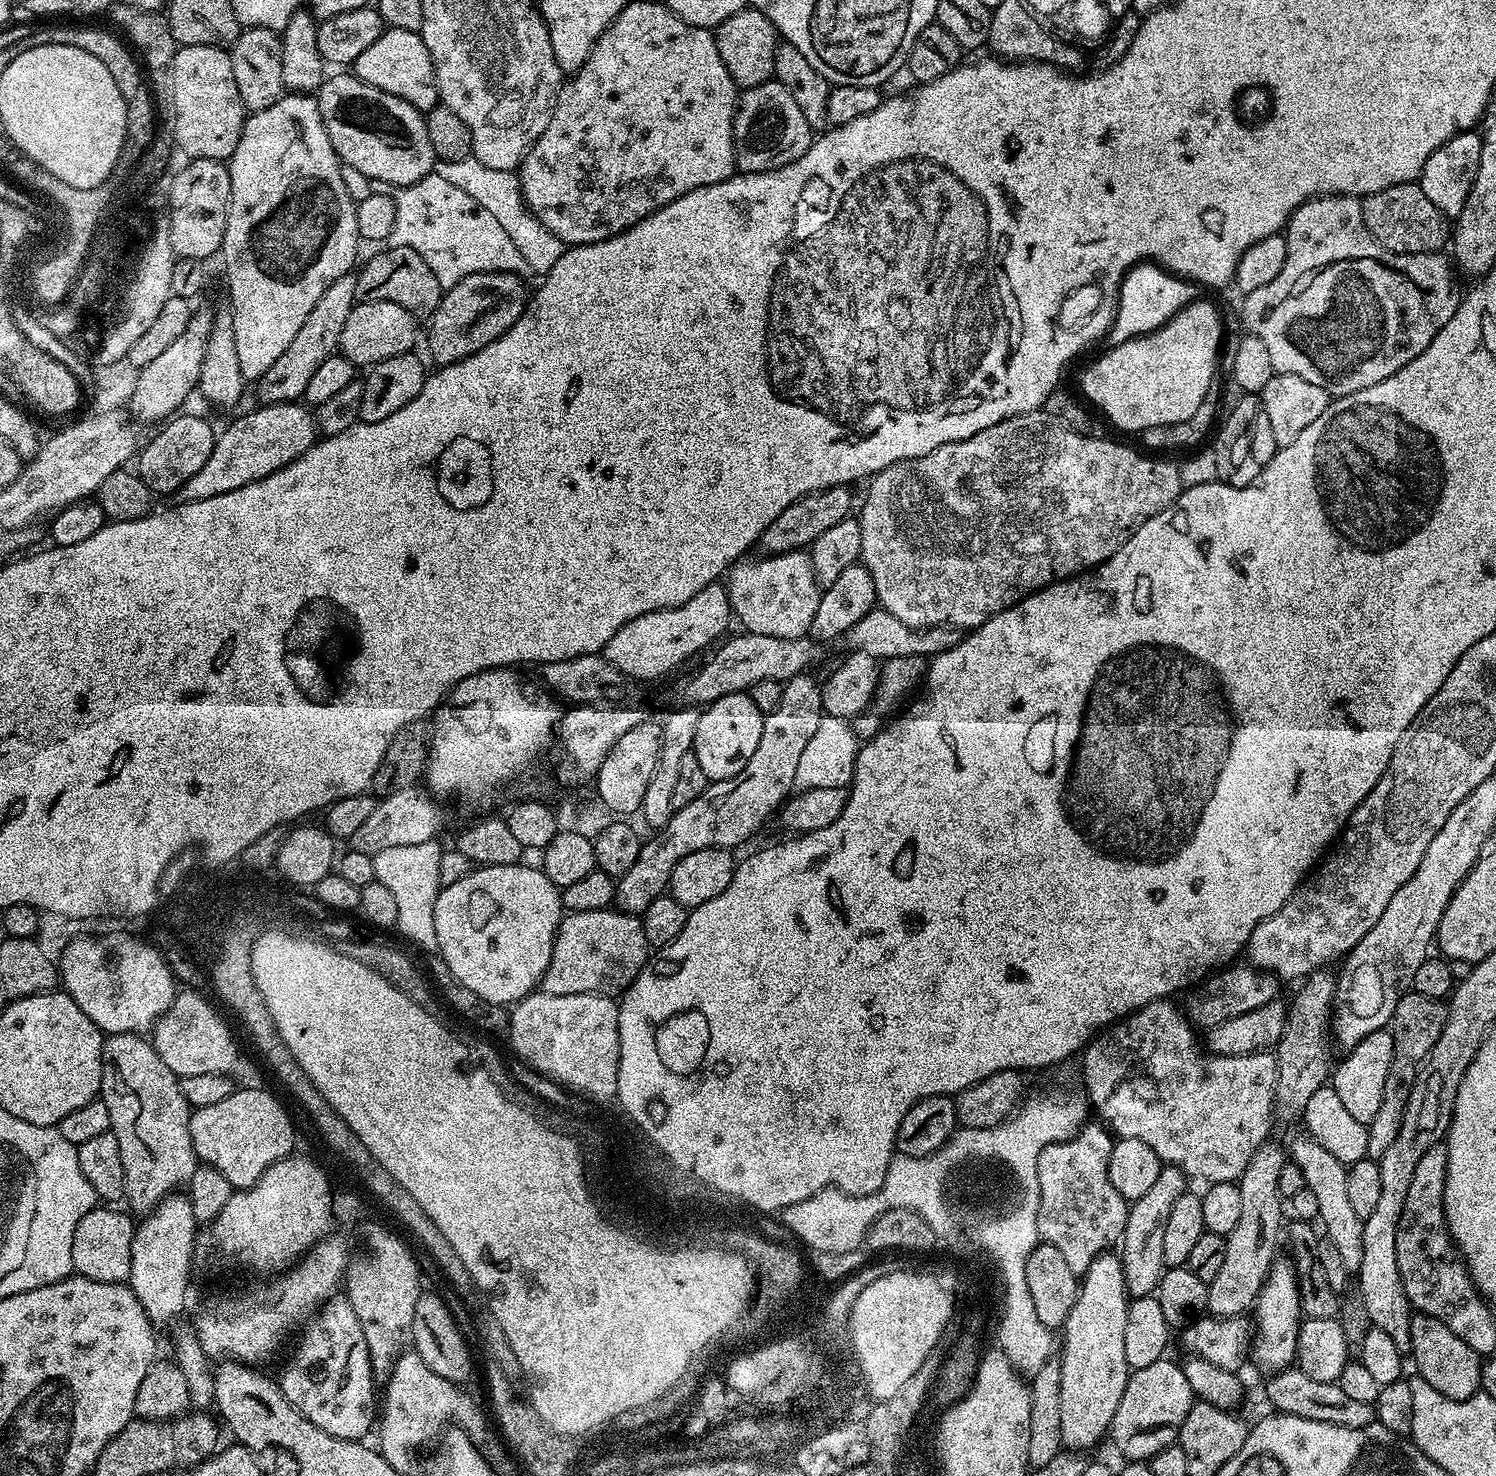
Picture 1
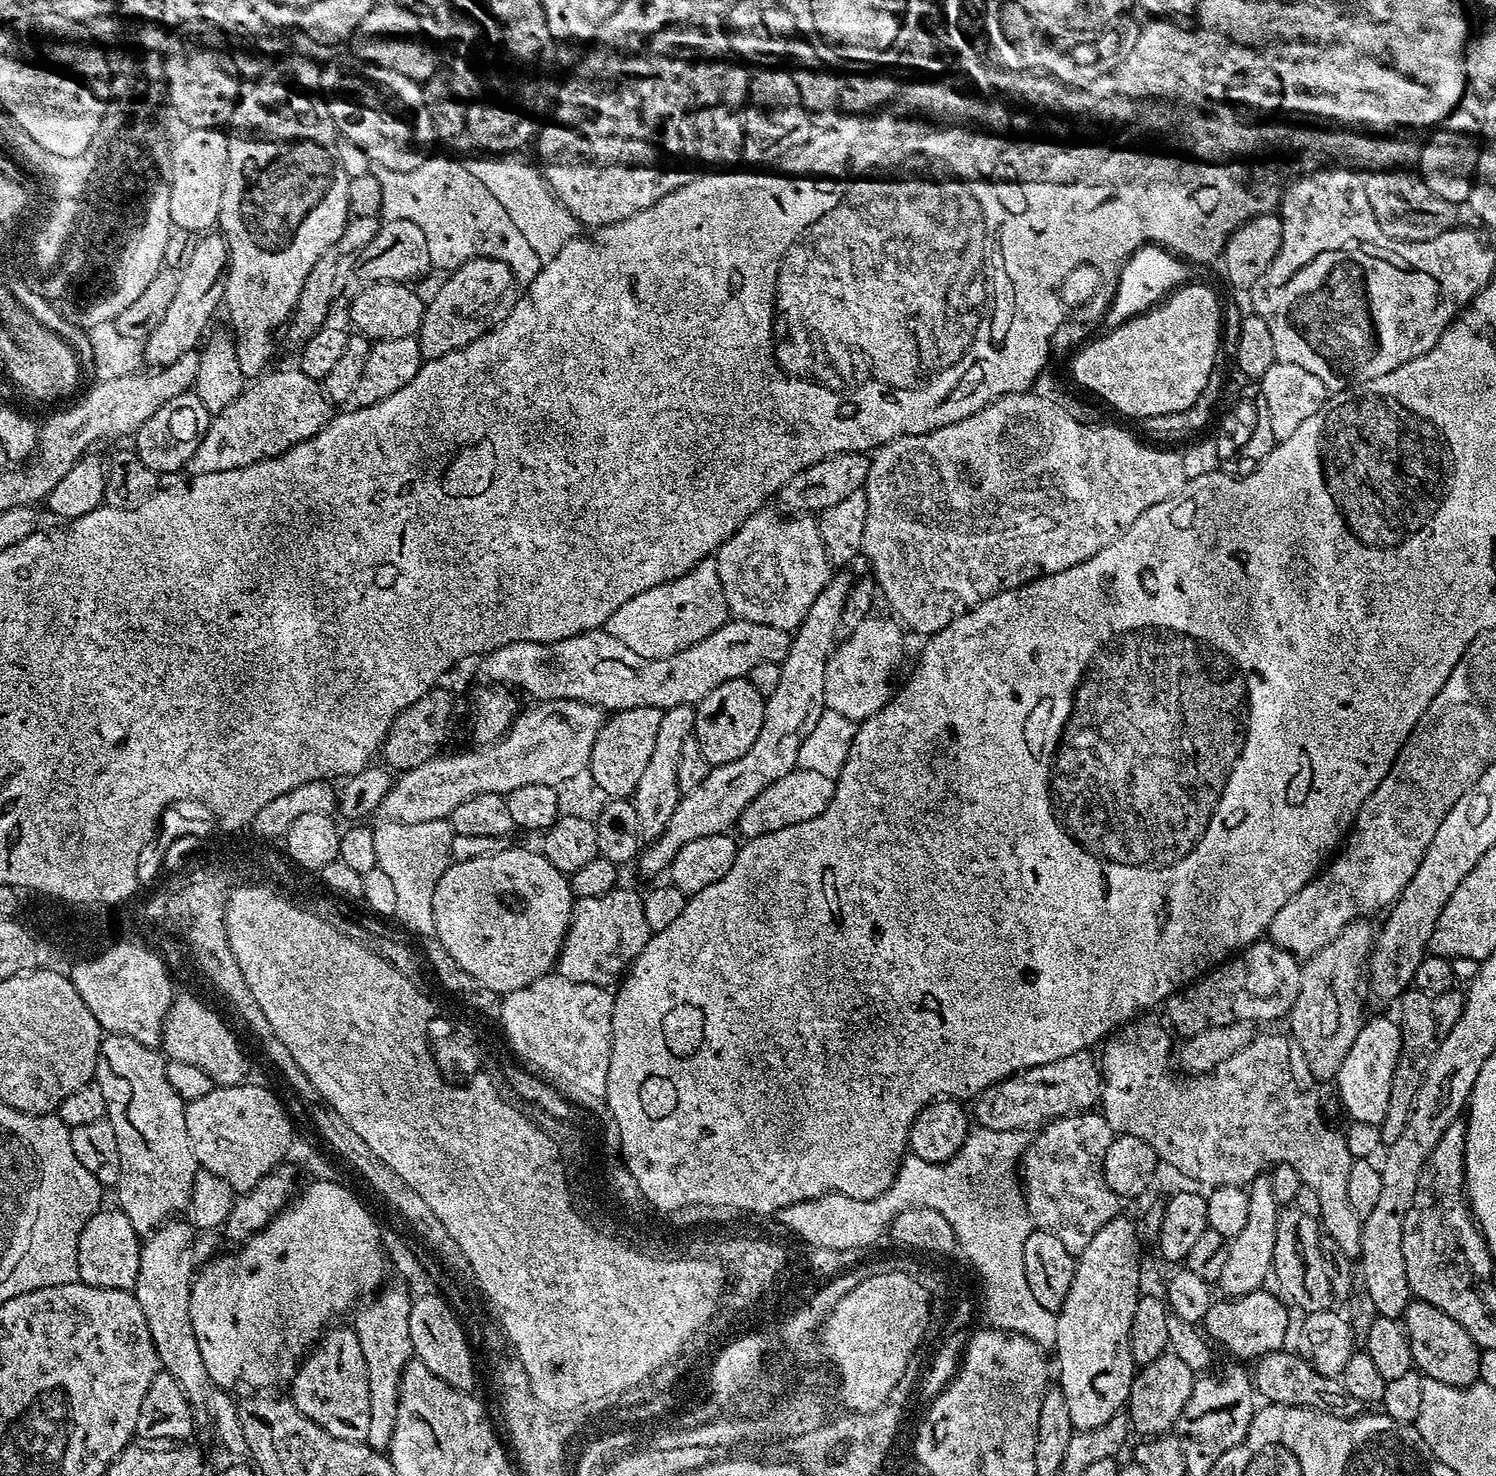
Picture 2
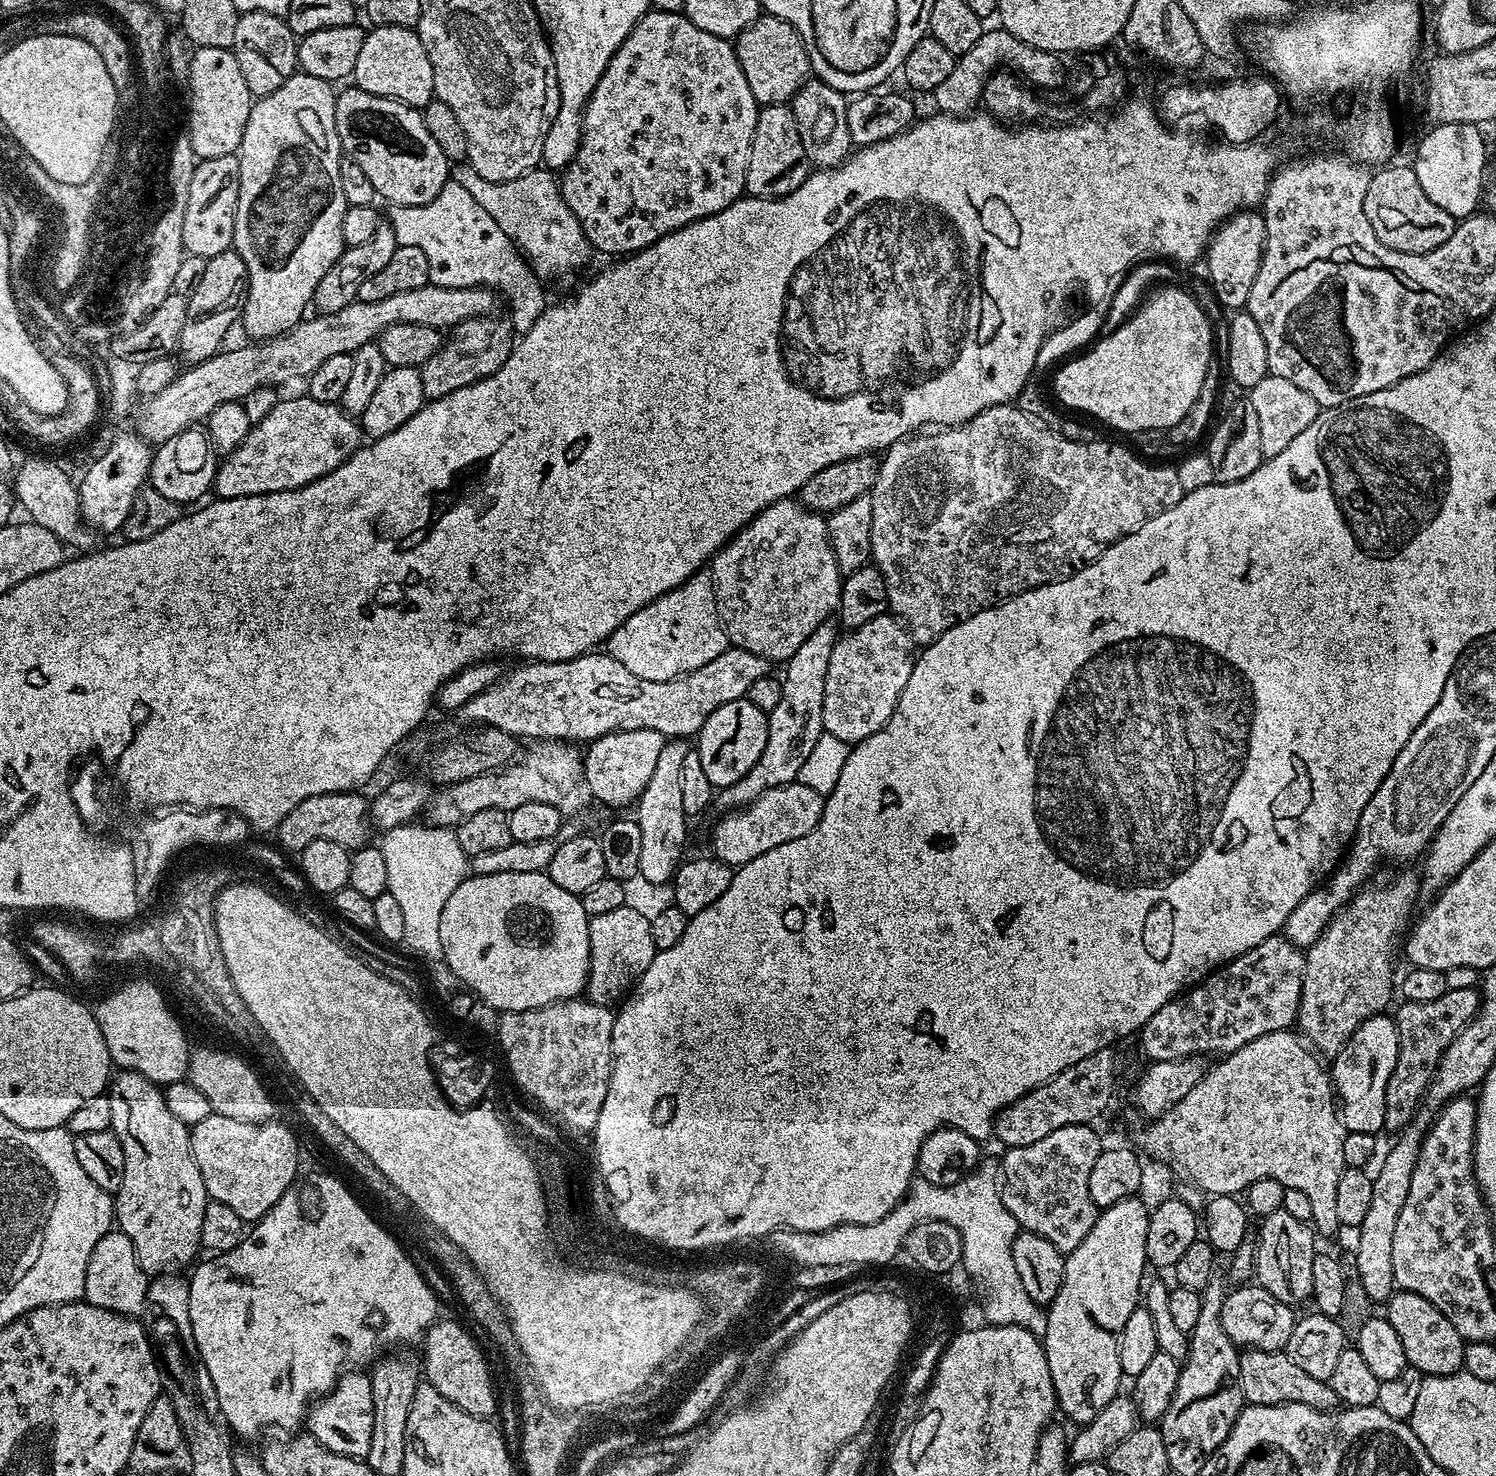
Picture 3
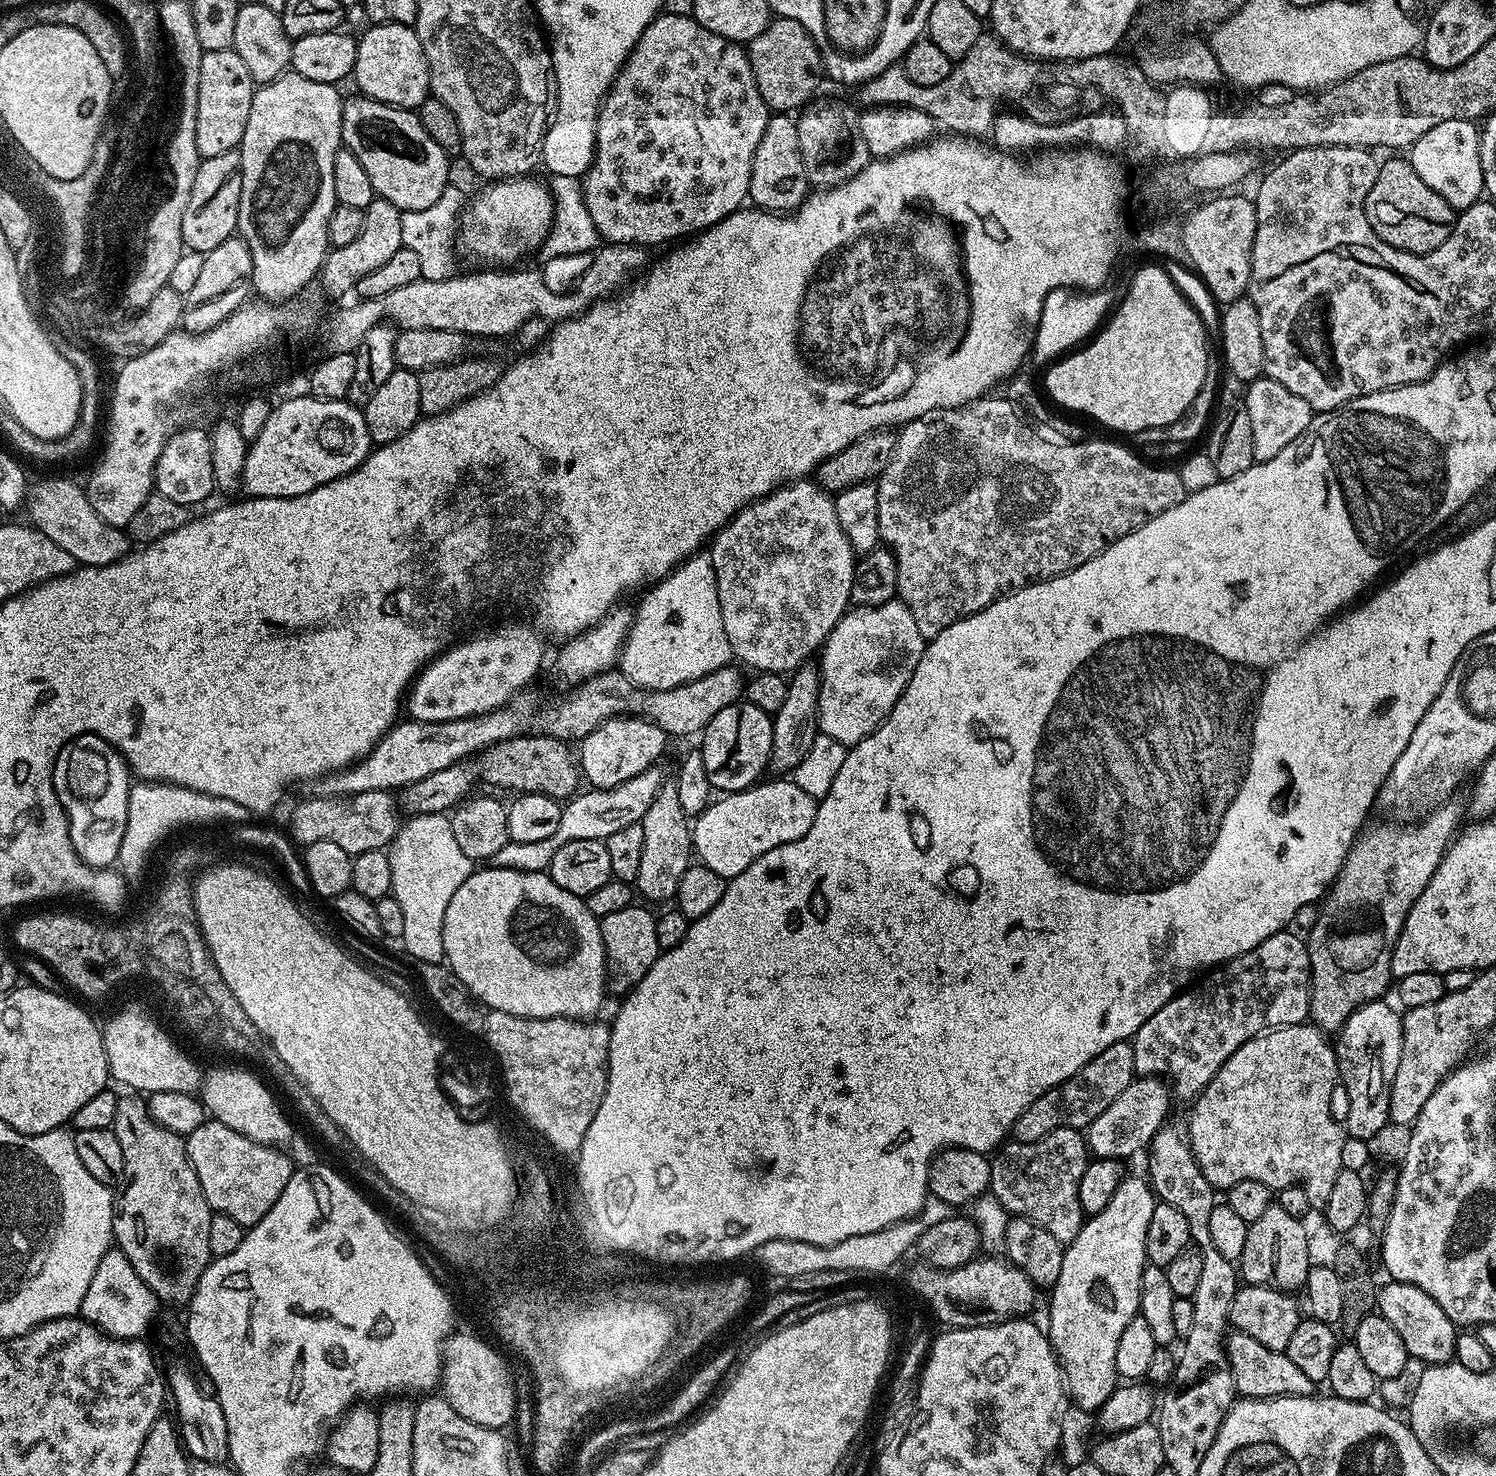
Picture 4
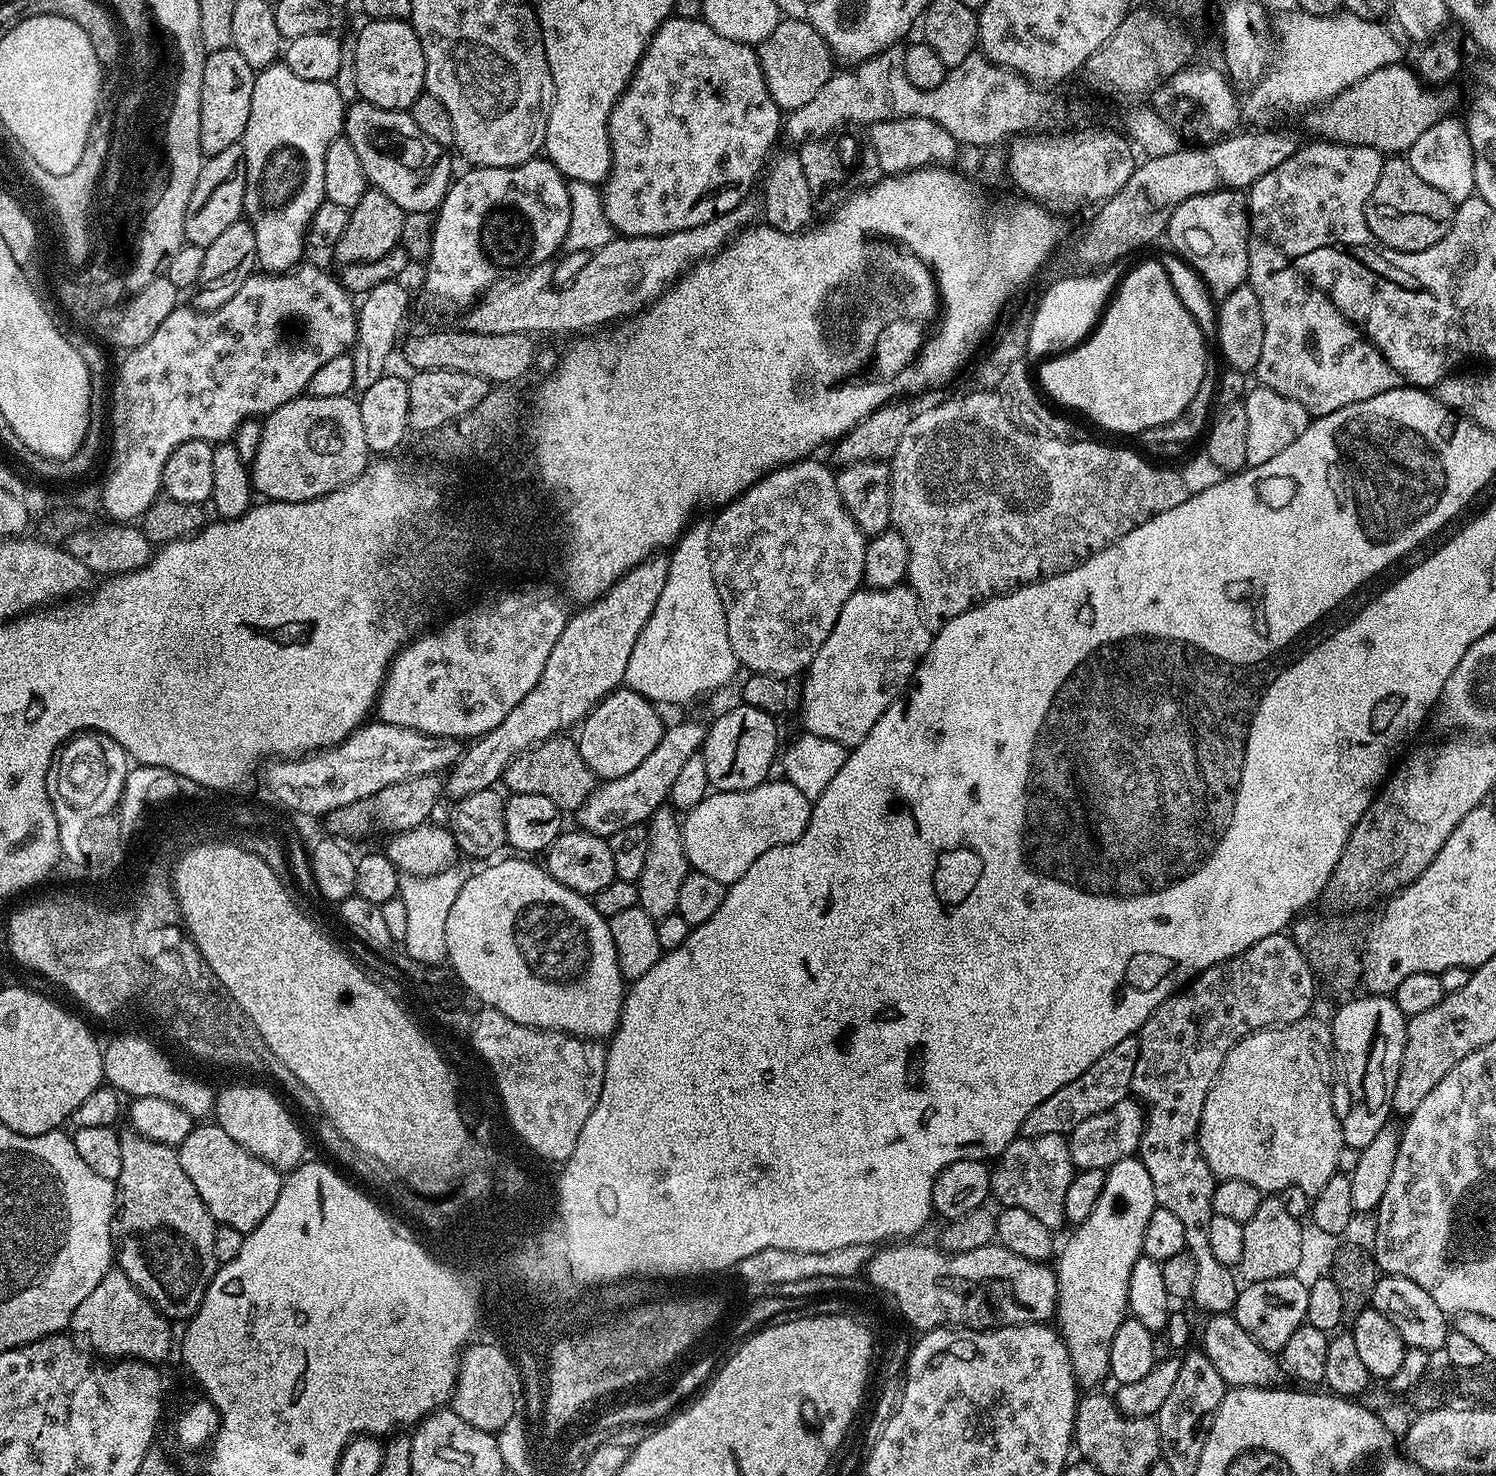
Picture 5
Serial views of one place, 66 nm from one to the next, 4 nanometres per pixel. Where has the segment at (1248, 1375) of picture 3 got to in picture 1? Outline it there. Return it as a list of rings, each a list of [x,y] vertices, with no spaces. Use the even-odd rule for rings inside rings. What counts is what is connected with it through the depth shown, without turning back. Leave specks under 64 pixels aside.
[[[1300,1367],[1284,1368],[1273,1372],[1268,1379],[1268,1400],[1273,1404],[1277,1413],[1298,1418],[1310,1418],[1314,1422],[1330,1422],[1334,1426],[1361,1428],[1376,1420],[1376,1409],[1366,1402],[1357,1402],[1342,1391],[1339,1382],[1317,1382],[1310,1378]]]

